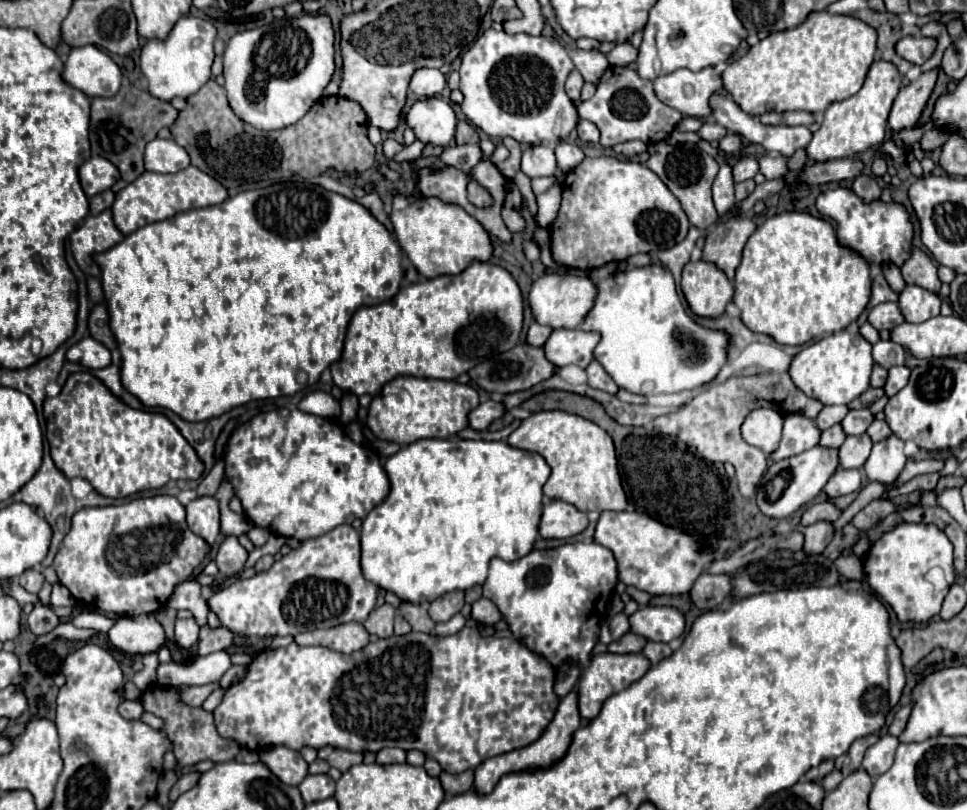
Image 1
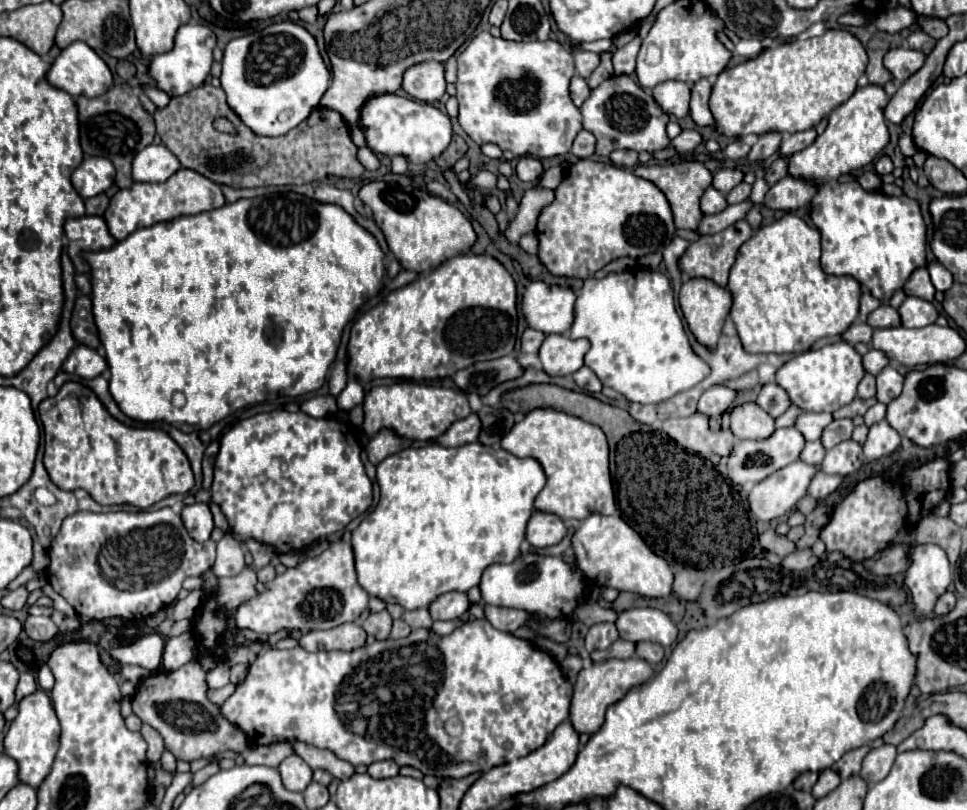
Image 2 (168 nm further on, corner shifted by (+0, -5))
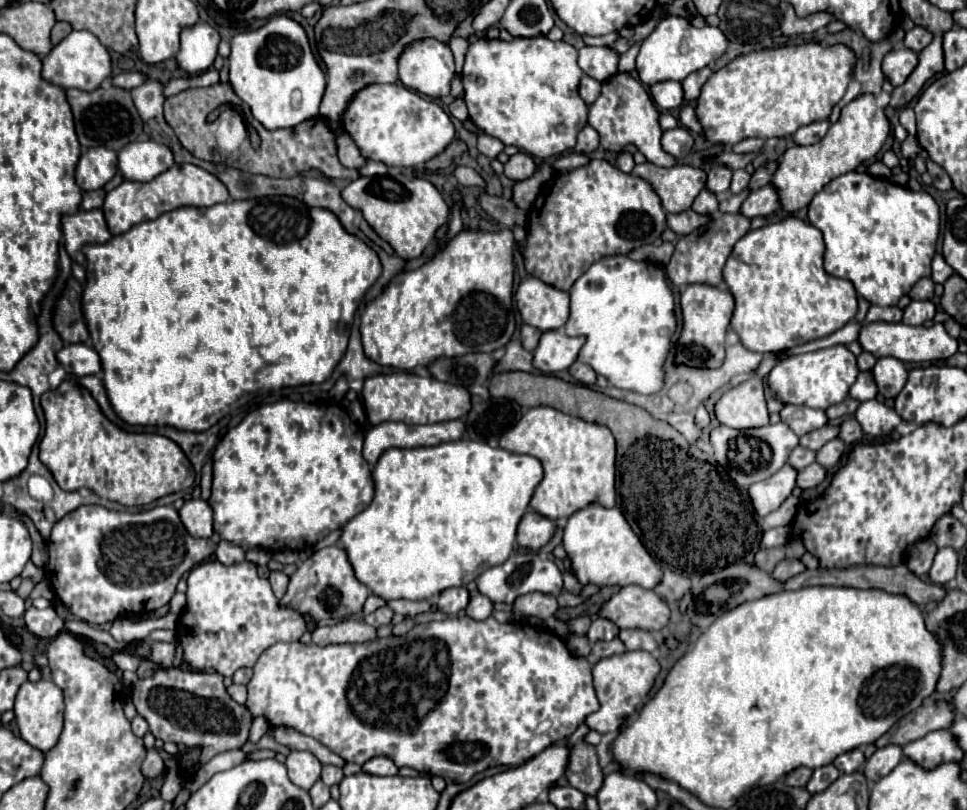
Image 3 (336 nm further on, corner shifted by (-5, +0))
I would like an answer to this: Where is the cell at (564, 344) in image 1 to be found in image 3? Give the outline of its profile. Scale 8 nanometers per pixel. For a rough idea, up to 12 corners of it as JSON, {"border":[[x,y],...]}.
{"border":[[545,331],[533,353],[541,373],[569,369],[585,337]]}

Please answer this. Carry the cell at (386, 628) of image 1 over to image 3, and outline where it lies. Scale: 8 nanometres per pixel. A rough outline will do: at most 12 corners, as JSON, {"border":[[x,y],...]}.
{"border":[[381,607],[371,615],[365,621],[373,627],[389,625],[393,611]]}

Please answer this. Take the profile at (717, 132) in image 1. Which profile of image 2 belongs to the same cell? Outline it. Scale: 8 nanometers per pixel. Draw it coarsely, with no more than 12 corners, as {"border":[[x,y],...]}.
{"border":[[696,130],[670,140],[678,154],[688,154],[704,140]]}

